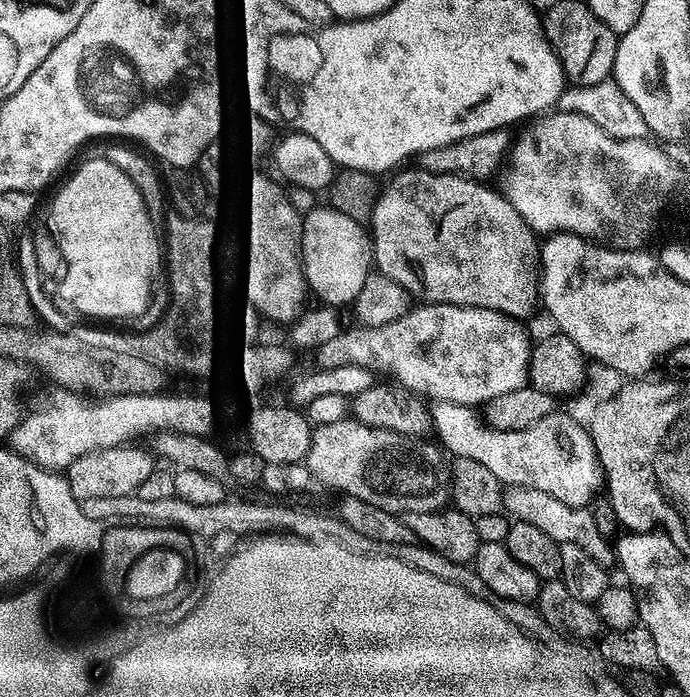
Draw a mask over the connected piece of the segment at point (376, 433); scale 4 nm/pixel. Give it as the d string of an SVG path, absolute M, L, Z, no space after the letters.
M347 418L319 425L317 446L309 453L306 463L319 483L321 480L344 496L362 498L370 506L401 514L449 507L454 468L447 459L443 447L431 439L371 428L361 420Z

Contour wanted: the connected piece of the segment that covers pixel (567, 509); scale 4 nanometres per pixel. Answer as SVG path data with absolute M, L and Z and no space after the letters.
M509 487L505 493L504 507L507 515L513 521L536 526L560 545L568 542L577 543L590 559L593 559L604 569L611 569L616 564L615 547L610 543L610 540L608 544L607 538L600 533L600 524L591 516L591 511L588 508L566 506L566 502L558 502L558 498L553 498L551 494L546 494L543 490L513 487Z

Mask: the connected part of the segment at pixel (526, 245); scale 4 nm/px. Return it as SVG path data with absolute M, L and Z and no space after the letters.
M420 166L415 168L413 172L396 174L401 176L393 175L388 189L375 197L371 235L381 236L402 259L409 260L416 267L420 284L424 287L425 301L485 308L513 318L530 315L532 307L538 304L540 249L537 233L532 231L503 191L495 192L487 188L487 183L470 175L432 173Z

